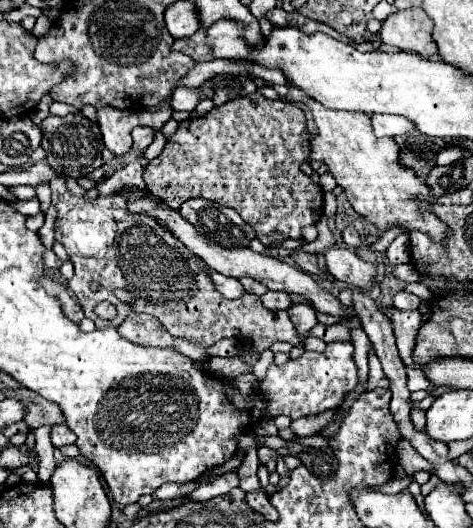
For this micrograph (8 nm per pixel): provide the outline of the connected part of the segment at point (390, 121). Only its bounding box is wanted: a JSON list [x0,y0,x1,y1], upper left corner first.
[371,115,415,137]

